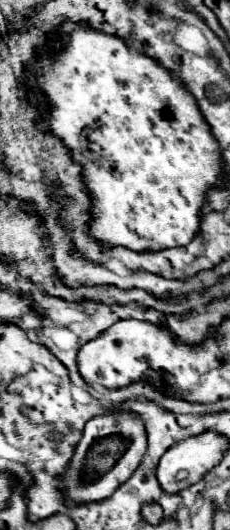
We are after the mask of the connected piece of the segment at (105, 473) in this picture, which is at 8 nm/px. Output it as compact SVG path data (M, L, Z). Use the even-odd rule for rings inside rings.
M111 412L109 416L97 416L85 424L83 436L73 452L73 458L69 460L69 466L65 472L59 476L59 490L63 492L63 500L73 506L73 504L87 504L87 502L101 502L109 498L123 482L131 478L135 468L145 456L147 448L147 438L145 438L145 428L143 422L132 412Z

